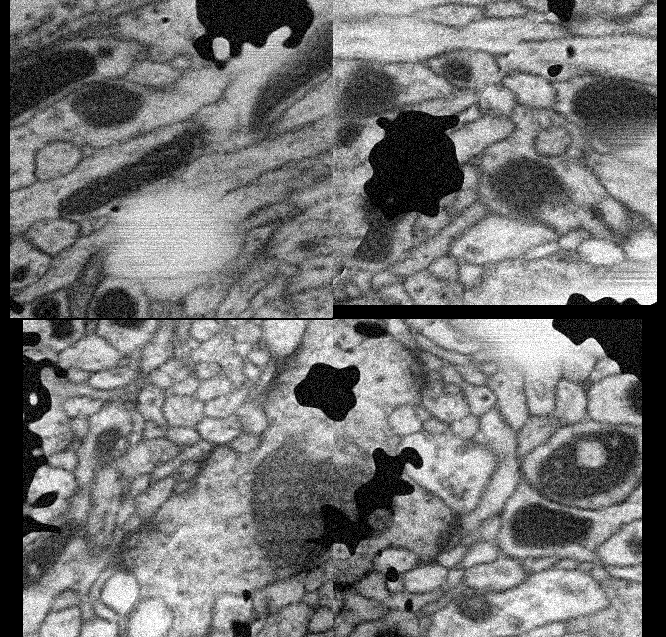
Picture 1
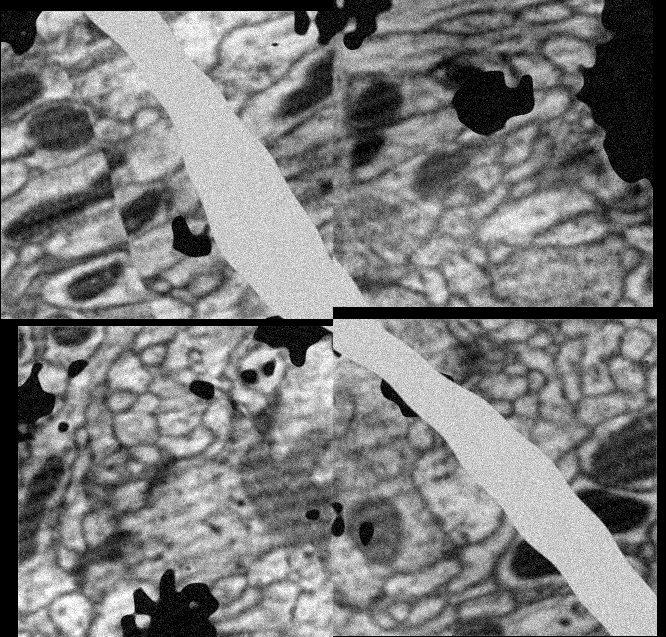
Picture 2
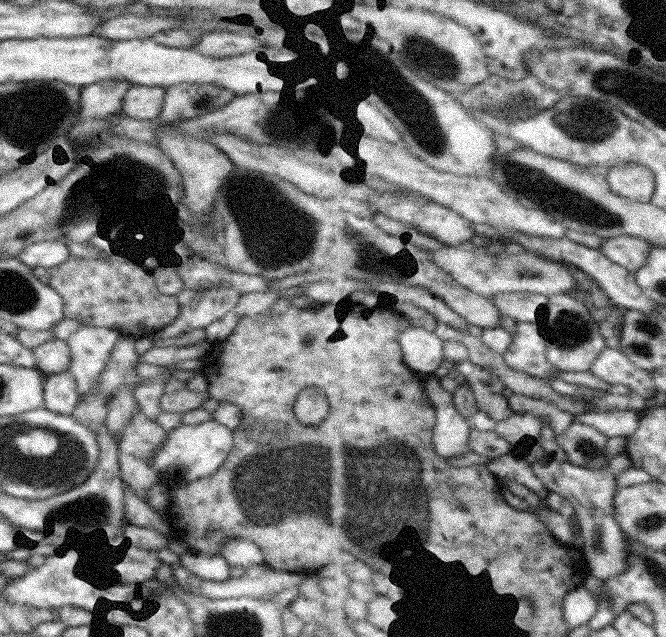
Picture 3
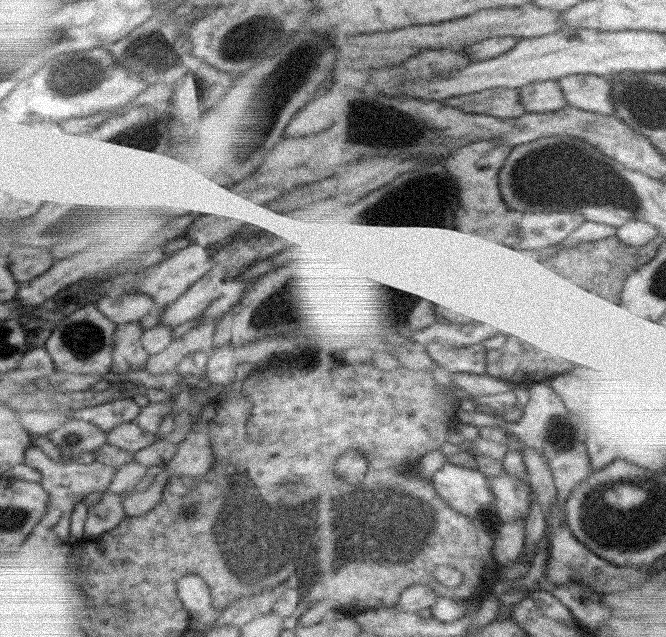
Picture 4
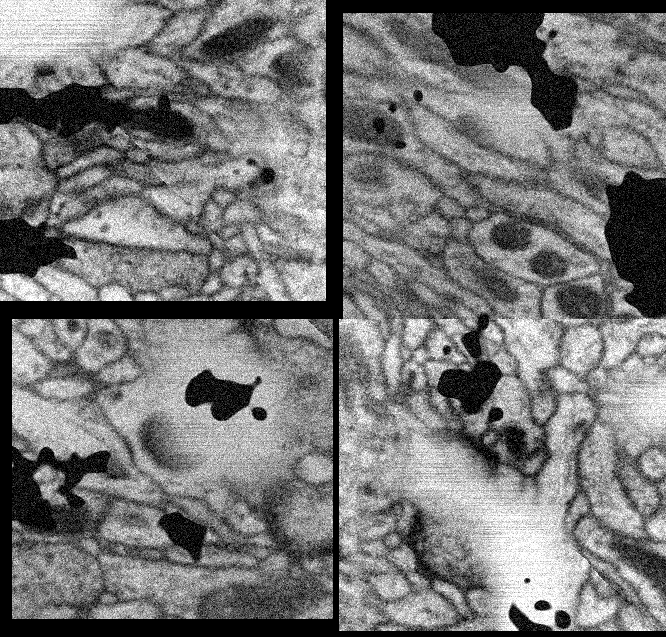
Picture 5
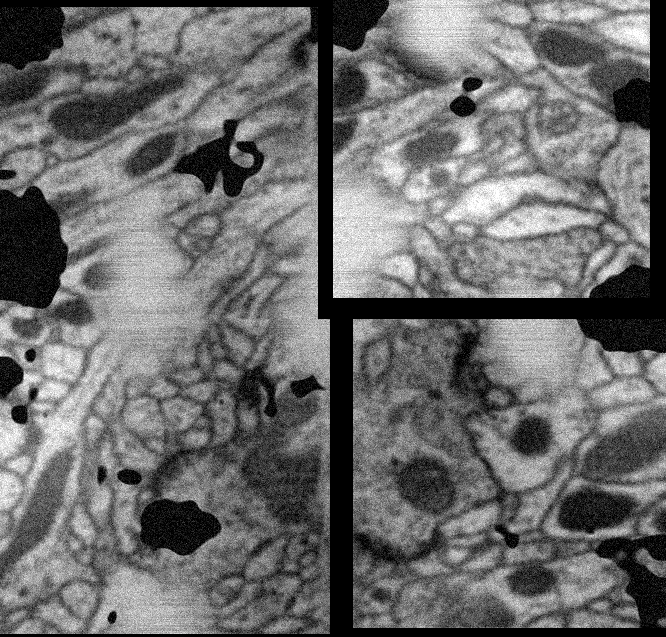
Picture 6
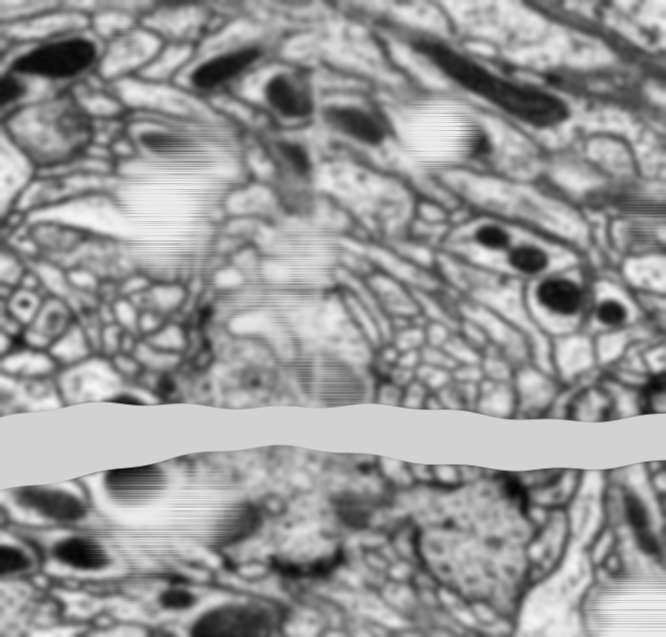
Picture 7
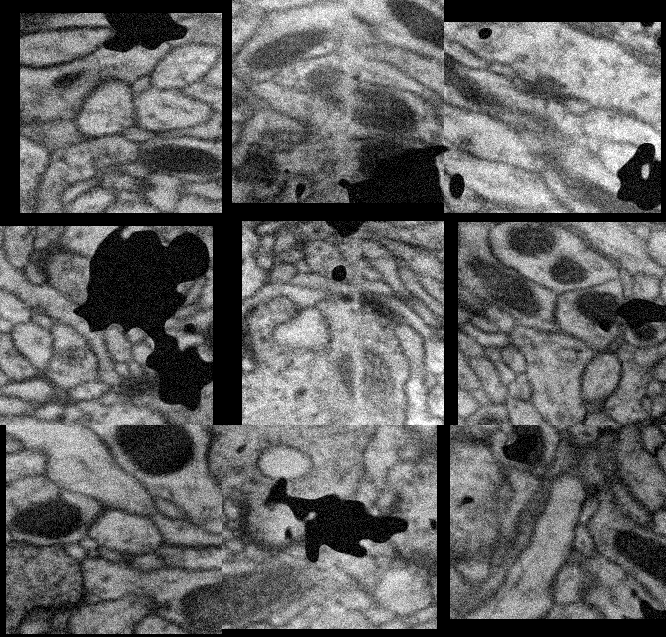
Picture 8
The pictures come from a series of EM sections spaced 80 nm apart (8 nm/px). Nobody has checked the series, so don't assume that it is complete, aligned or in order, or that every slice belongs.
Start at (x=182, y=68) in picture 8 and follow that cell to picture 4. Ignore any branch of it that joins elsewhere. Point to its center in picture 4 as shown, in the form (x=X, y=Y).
(x=594, y=94)

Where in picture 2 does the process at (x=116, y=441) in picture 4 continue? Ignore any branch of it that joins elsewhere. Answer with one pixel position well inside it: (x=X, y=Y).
(x=133, y=429)

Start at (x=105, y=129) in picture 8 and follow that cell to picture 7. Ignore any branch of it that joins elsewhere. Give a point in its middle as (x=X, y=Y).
(x=94, y=104)

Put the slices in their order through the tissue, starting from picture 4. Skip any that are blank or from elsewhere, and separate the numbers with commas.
4, 3, 1, 2, 6, 7, 5, 8

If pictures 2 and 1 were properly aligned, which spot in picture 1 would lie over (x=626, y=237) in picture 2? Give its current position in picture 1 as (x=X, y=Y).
(x=586, y=251)

